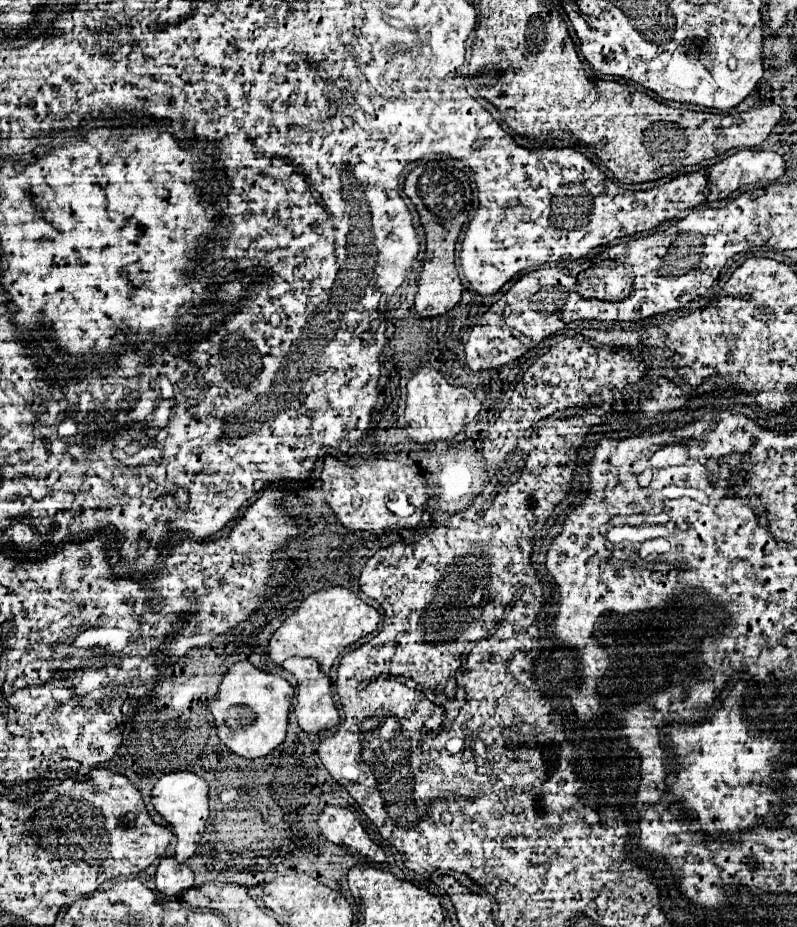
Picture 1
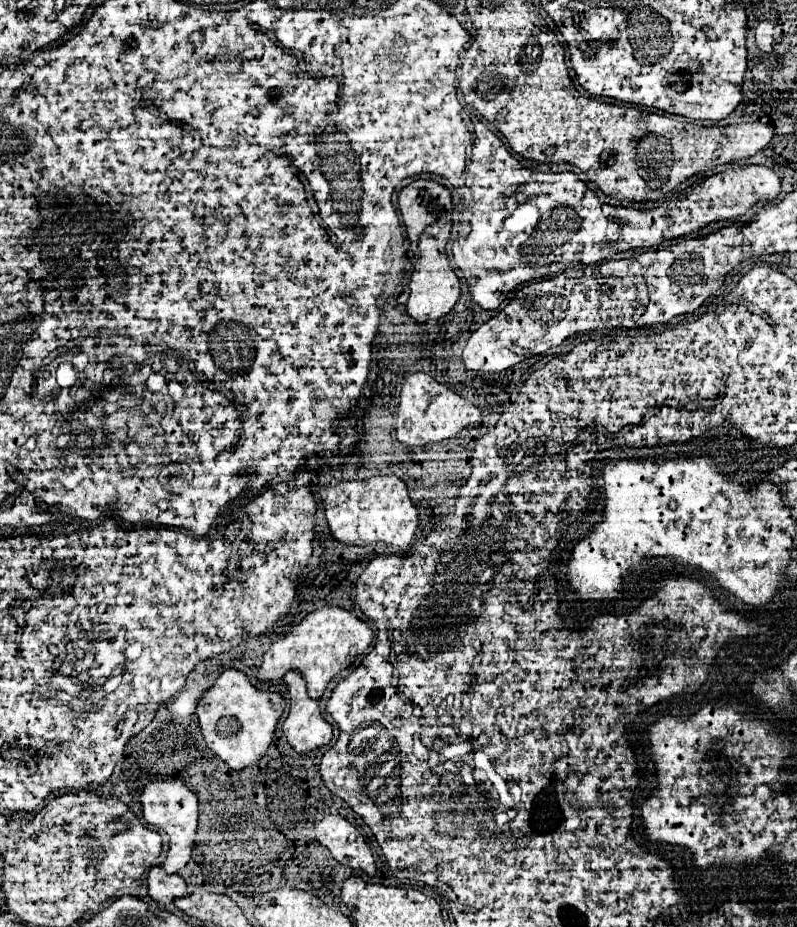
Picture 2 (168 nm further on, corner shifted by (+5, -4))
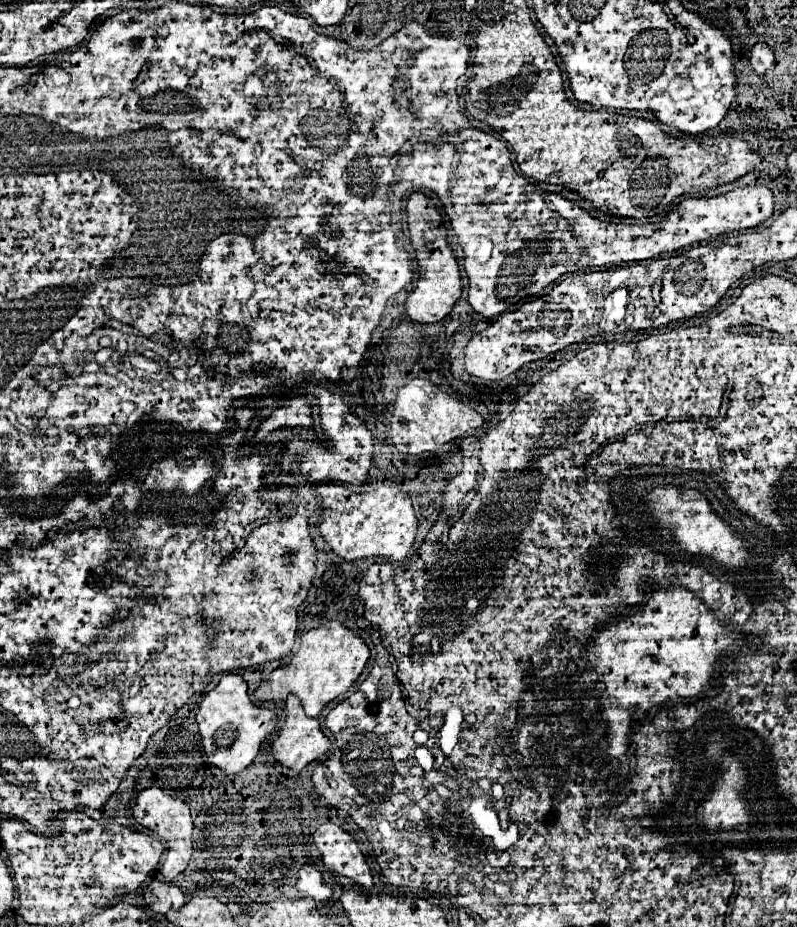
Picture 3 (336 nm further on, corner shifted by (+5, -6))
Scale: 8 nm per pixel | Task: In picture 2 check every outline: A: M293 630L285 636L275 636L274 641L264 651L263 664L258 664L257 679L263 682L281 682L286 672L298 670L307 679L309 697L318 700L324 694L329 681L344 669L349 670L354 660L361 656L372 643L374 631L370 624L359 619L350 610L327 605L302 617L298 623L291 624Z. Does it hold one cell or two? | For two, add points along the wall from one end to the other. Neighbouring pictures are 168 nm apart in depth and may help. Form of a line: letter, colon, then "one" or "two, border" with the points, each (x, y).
A: one

